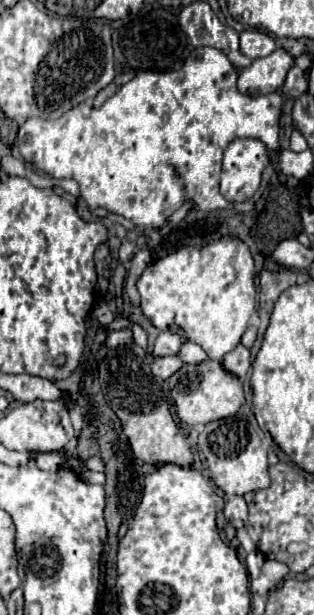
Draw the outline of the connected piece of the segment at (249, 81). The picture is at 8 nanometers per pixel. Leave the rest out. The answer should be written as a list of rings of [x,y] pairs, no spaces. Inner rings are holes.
[[[276,49],[272,55],[254,59],[250,67],[244,67],[238,77],[238,91],[250,97],[274,93],[284,85],[286,73],[294,65],[294,57],[284,51]]]

